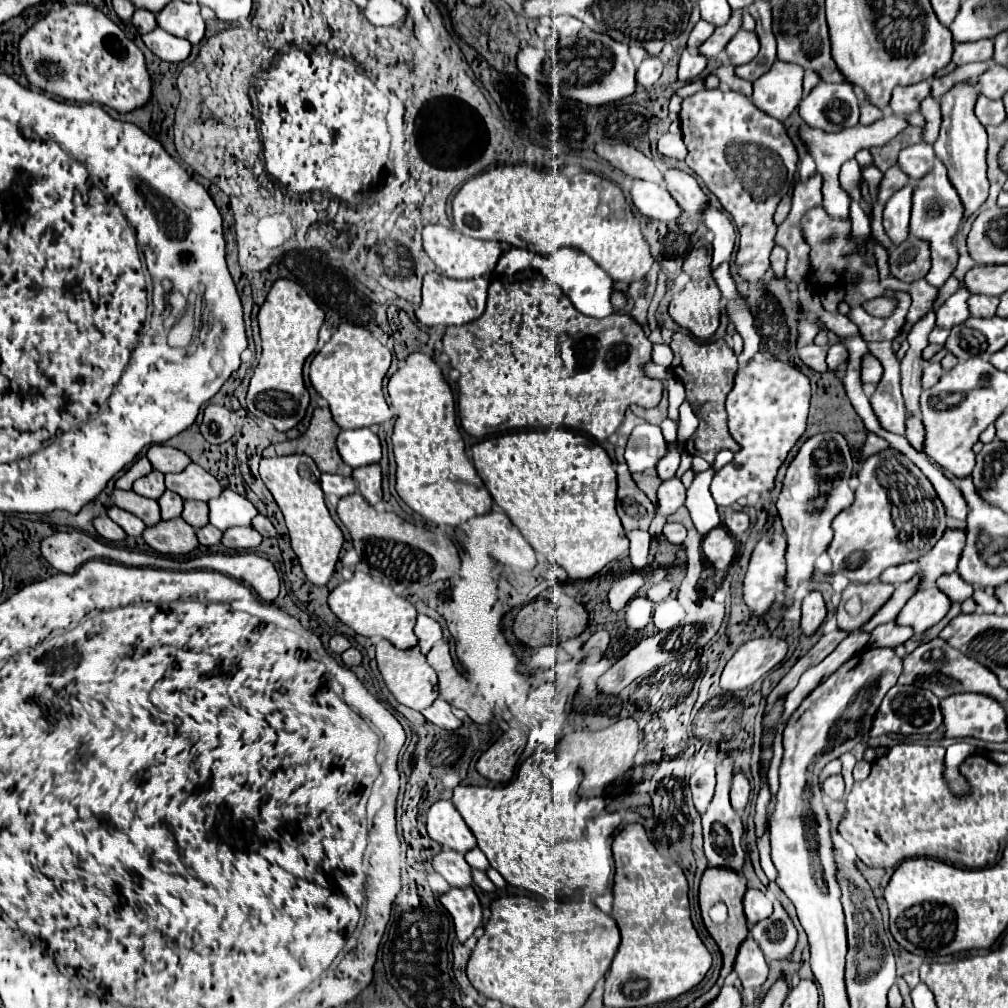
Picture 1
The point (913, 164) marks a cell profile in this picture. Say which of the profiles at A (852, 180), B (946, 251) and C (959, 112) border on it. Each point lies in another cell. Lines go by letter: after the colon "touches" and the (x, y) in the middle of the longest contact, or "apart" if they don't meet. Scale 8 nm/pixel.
A: apart
B: touches (928, 173)
C: touches (934, 152)

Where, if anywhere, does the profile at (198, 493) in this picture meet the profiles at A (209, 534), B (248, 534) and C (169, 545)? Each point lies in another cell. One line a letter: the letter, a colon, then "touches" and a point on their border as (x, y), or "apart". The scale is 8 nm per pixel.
A: apart
B: apart
C: apart

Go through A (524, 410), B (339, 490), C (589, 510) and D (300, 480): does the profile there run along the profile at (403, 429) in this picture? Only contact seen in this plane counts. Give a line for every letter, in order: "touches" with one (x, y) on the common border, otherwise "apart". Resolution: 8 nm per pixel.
A: touches (457, 416)
B: apart
C: touches (483, 481)
D: apart

